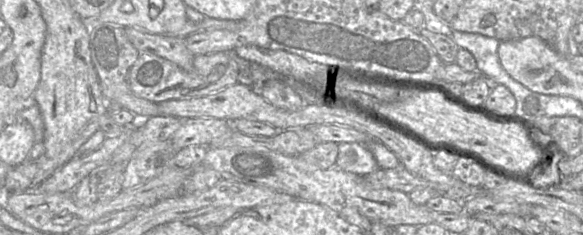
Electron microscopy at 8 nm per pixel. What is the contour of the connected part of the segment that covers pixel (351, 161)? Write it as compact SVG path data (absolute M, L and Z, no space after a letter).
M356 142L338 144L335 167L360 176L365 176L379 169L373 154L367 146Z

